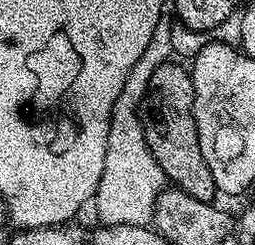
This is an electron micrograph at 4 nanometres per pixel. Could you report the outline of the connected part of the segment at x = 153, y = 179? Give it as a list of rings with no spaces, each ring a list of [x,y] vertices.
[[[161,18],[158,26],[154,26],[154,34],[146,45],[146,50],[142,50],[142,58],[134,62],[134,70],[130,70],[126,86],[122,86],[122,94],[118,94],[118,102],[114,102],[110,118],[110,134],[106,138],[106,166],[102,166],[102,178],[98,182],[94,197],[101,225],[138,227],[151,225],[156,199],[166,187],[164,172],[158,166],[158,162],[154,162],[146,146],[139,111],[144,92],[150,82],[150,74],[154,74],[158,66],[167,64],[173,59],[172,26],[173,21],[168,18]]]

